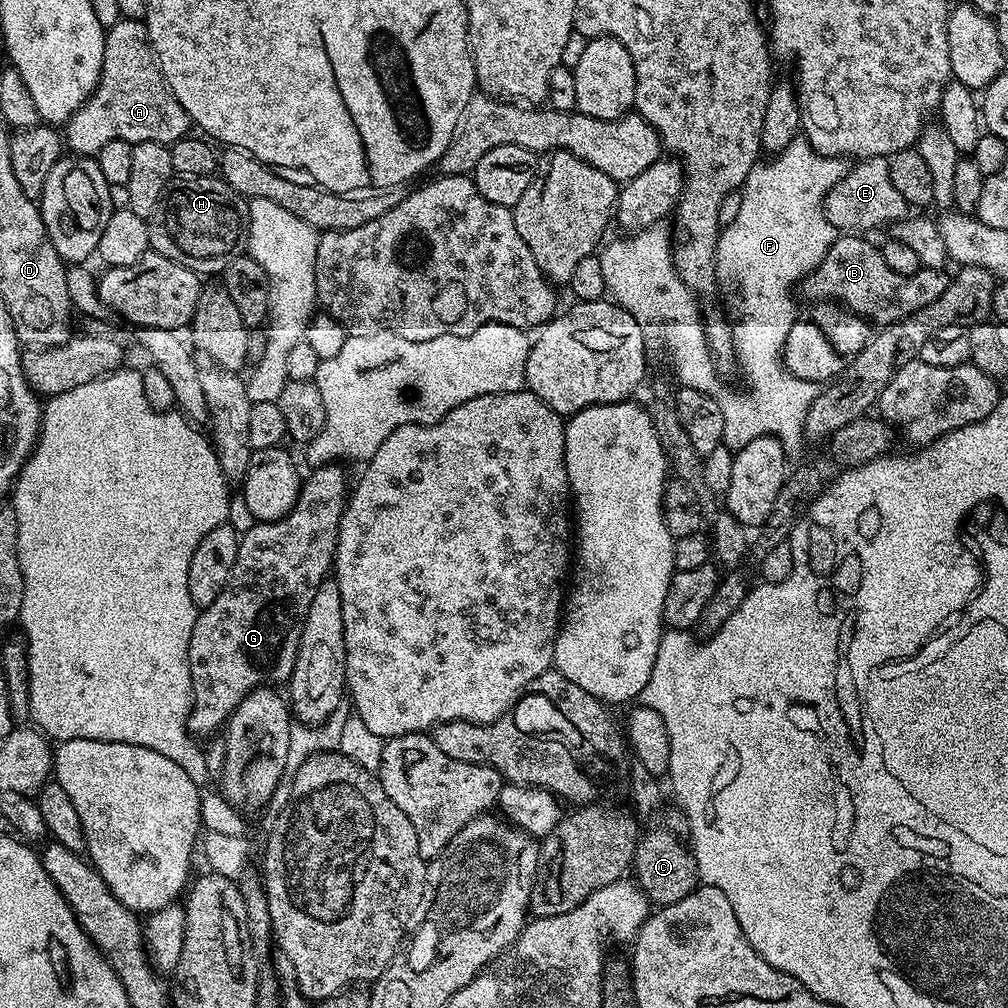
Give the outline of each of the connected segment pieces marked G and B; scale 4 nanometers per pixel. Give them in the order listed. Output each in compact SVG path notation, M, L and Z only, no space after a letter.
M339 463L321 464L313 467L311 469L312 473L309 476L307 473L303 477L300 485L300 493L288 516L284 516L280 520L256 522L251 525L253 528L243 529L240 537L240 545L238 546L238 558L234 562L234 570L230 574L228 585L222 590L222 594L218 594L218 598L214 598L214 602L210 602L210 606L199 609L196 621L194 622L194 634L190 634L190 646L188 647L190 682L192 683L192 709L188 715L188 731L192 733L193 737L201 738L200 736L208 736L211 732L218 731L219 728L221 731L227 725L234 709L254 689L261 686L280 686L292 677L294 662L298 658L298 642L302 638L302 626L306 622L306 614L310 614L310 601L314 598L318 586L322 586L322 582L329 579L330 573L334 568L336 539L338 538L338 530L340 529L340 519L342 518L344 506L347 504L350 495L350 480L348 484L348 476L340 468L343 467Z
M860 234L837 235L830 250L826 250L826 258L822 258L820 265L809 276L803 277L802 292L804 288L809 301L829 299L873 325L885 326L914 314L914 310L930 306L934 298L942 298L950 279L944 268L922 266L909 276L894 274L894 270L886 266L886 258L882 258L879 247L875 243L864 244L864 240L865 237Z

